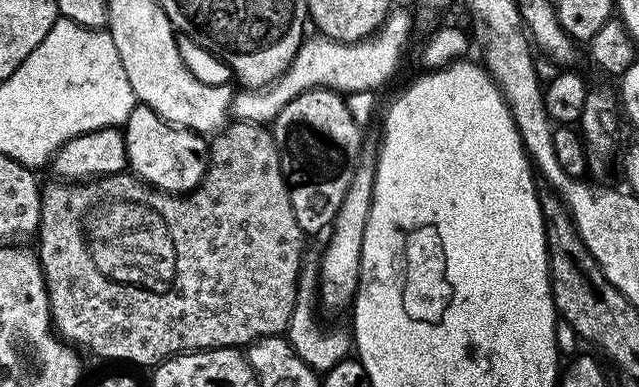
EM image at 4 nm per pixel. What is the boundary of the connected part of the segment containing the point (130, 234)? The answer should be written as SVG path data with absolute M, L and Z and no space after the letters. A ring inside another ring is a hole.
M231 120L209 142L208 145L208 164L206 166L206 174L202 177L202 182L195 189L181 195L171 195L163 193L157 189L151 189L145 181L138 180L133 173L123 171L121 173L113 173L107 177L95 177L93 180L87 179L77 183L67 183L61 179L51 180L50 186L45 186L42 189L42 206L40 207L40 227L36 234L36 242L38 241L38 249L36 248L36 256L42 267L42 276L46 278L46 294L50 300L50 320L56 326L57 334L71 346L78 347L81 343L84 348L91 349L98 357L111 357L114 361L131 361L134 365L150 365L149 367L157 366L159 361L166 360L167 357L173 357L175 353L192 353L199 349L228 349L231 347L246 347L251 341L260 339L261 337L277 337L285 334L288 327L288 319L292 317L292 307L298 298L298 276L302 274L302 266L304 258L302 258L302 240L304 234L300 223L296 223L296 215L292 211L292 203L290 202L290 188L286 185L286 180L282 174L280 167L280 155L278 148L274 142L273 132L265 124L254 124L248 121ZM238 277L242 277L242 289L237 289ZM70 293L78 293L78 301L86 309L78 309L75 313L70 313Z

